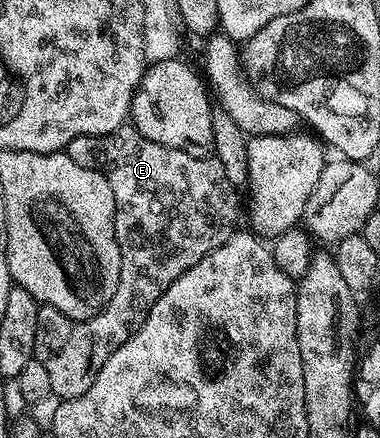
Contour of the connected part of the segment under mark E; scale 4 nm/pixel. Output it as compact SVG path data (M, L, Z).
M134 124L121 125L108 134L77 136L77 140L69 140L65 153L73 164L107 175L113 188L121 276L113 300L92 318L73 320L57 308L40 305L35 359L45 368L51 393L59 400L81 396L105 360L141 328L169 284L189 272L197 260L209 256L213 248L221 248L240 225L240 191L229 184L225 168L214 156L198 158L165 148L165 144L141 136Z

